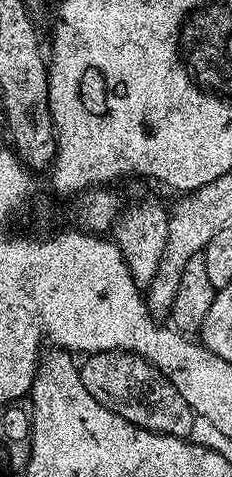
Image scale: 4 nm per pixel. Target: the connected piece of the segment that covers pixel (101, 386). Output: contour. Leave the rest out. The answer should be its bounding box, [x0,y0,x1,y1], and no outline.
[79,352,195,437]

